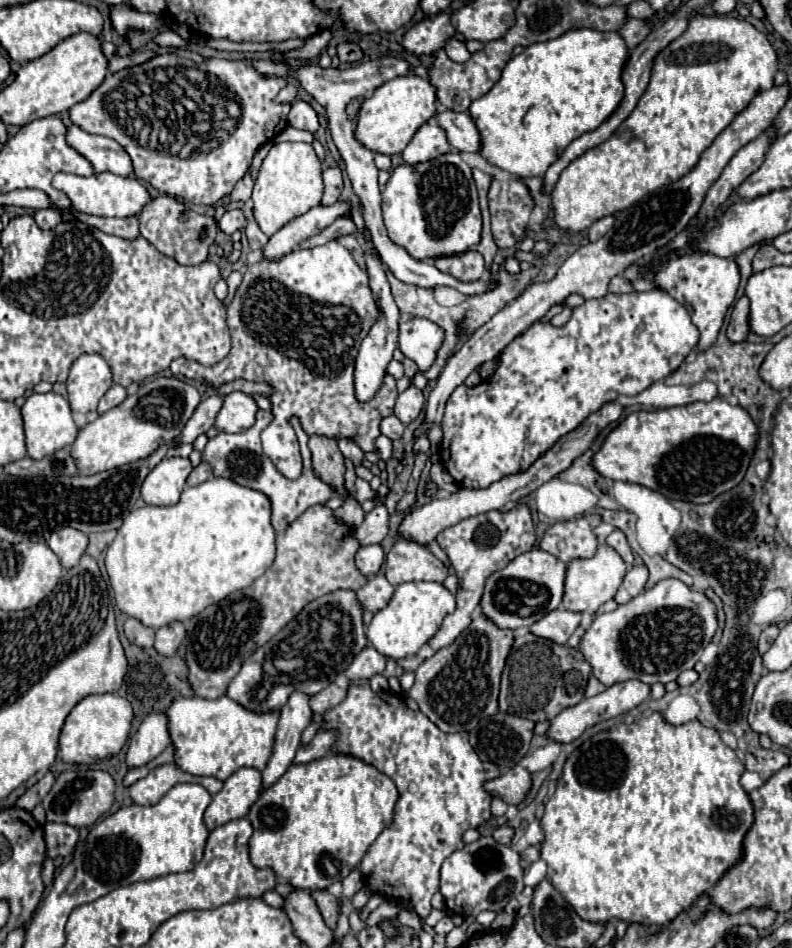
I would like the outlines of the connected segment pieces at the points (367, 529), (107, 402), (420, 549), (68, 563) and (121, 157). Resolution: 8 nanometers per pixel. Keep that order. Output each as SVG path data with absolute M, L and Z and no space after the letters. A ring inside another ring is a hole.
M377 504L363 520L363 524L355 530L357 540L361 542L361 546L367 546L369 542L379 544L389 536L389 512L385 508L385 504Z
M113 384L113 386L109 388L109 392L101 398L101 402L99 402L99 406L97 406L97 414L103 414L103 412L107 412L107 410L111 410L111 408L119 406L125 398L127 398L125 388L123 388L123 386Z
M399 538L385 558L385 578L393 586L413 580L443 582L447 574L447 566L435 554L409 538Z
M63 528L61 532L53 532L51 538L47 540L47 544L59 556L63 568L69 570L75 564L79 564L81 556L87 550L89 538L75 528Z
M71 124L67 128L67 144L75 148L83 158L87 158L95 172L111 172L119 176L129 176L133 172L129 154L121 144L107 136L87 134L79 126Z

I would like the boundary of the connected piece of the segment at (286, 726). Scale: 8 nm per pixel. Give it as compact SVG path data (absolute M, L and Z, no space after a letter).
M293 692L287 704L281 708L273 754L267 762L267 768L263 770L263 790L271 788L293 764L295 752L301 744L301 732L311 722L311 716L313 712L309 708L309 696Z

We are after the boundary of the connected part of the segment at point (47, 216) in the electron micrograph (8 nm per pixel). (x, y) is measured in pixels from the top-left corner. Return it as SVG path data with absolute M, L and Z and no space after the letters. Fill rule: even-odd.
M47 208L47 210L37 210L35 214L35 222L39 228L43 230L51 230L61 222L61 212L55 208Z

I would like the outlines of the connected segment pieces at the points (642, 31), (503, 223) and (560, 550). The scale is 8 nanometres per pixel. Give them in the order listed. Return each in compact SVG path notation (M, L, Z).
M629 18L627 24L623 24L623 28L619 28L619 34L623 36L627 48L635 50L651 34L651 30L653 30L651 24L637 20L637 18Z
M460 152L461 157L471 168L477 168L492 176L491 188L489 188L489 210L491 210L491 228L493 228L493 238L499 248L513 248L525 234L529 226L529 216L533 212L533 198L529 194L527 184L504 170L488 163L479 154Z
M589 514L569 522L555 522L545 530L537 548L557 556L563 562L571 562L577 558L593 558L597 546L601 544L593 532L599 524L599 514Z

